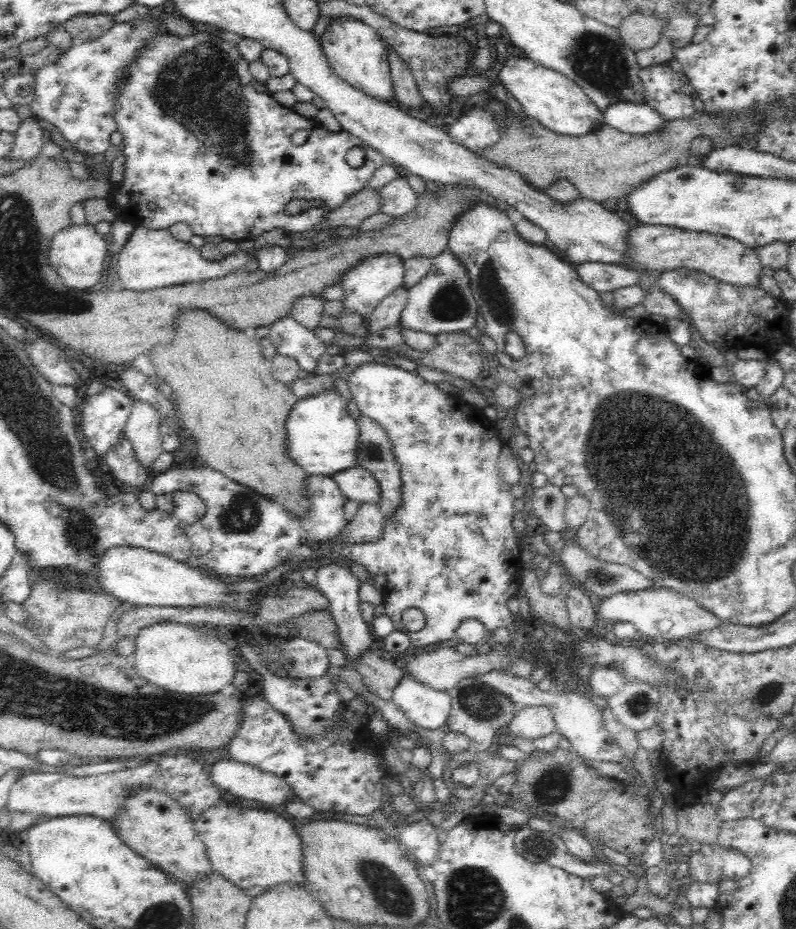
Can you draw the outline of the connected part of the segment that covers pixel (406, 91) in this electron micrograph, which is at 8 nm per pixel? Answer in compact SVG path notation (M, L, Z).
M386 41L383 43L383 47L386 49L394 97L400 101L401 107L404 109L408 107L419 109L423 97L418 90L416 79L412 76L406 63L394 51L394 47Z

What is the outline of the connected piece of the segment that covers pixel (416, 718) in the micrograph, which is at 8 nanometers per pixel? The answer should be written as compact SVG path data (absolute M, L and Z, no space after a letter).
M407 674L395 686L391 700L414 725L428 730L443 729L451 711L447 691L432 688Z

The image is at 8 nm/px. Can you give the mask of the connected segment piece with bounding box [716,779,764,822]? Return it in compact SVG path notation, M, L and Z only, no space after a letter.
M762 779L752 780L722 794L716 810L721 822L752 817L753 804L760 794L763 782Z

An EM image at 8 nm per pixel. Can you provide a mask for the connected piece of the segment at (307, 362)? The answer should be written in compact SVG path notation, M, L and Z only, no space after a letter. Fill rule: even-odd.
M288 314L270 325L269 337L278 354L293 358L309 378L319 376L316 368L326 354L327 344L313 330L302 326Z

